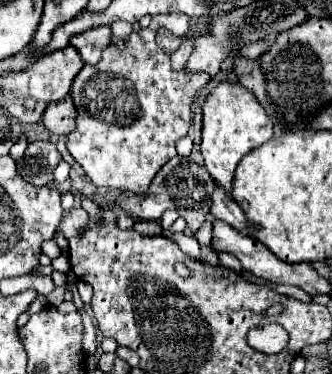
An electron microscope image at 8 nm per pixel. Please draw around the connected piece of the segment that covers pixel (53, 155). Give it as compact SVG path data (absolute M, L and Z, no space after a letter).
M31 142L23 158L17 160L17 172L35 186L47 186L53 182L53 170L59 162L61 154L53 142Z

